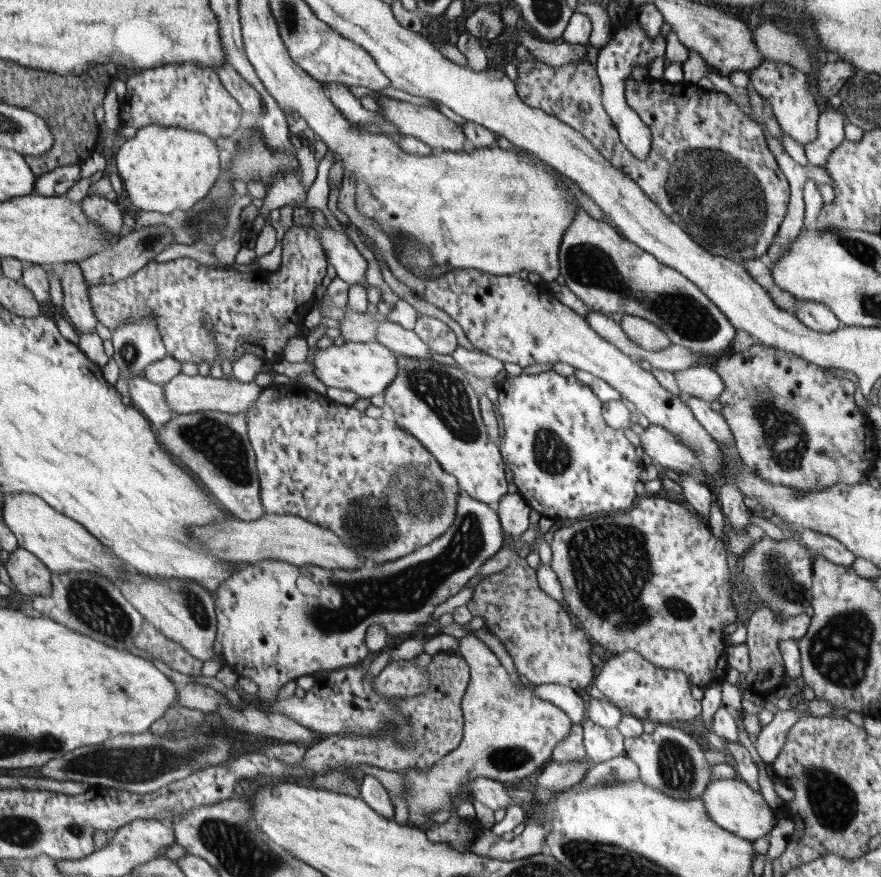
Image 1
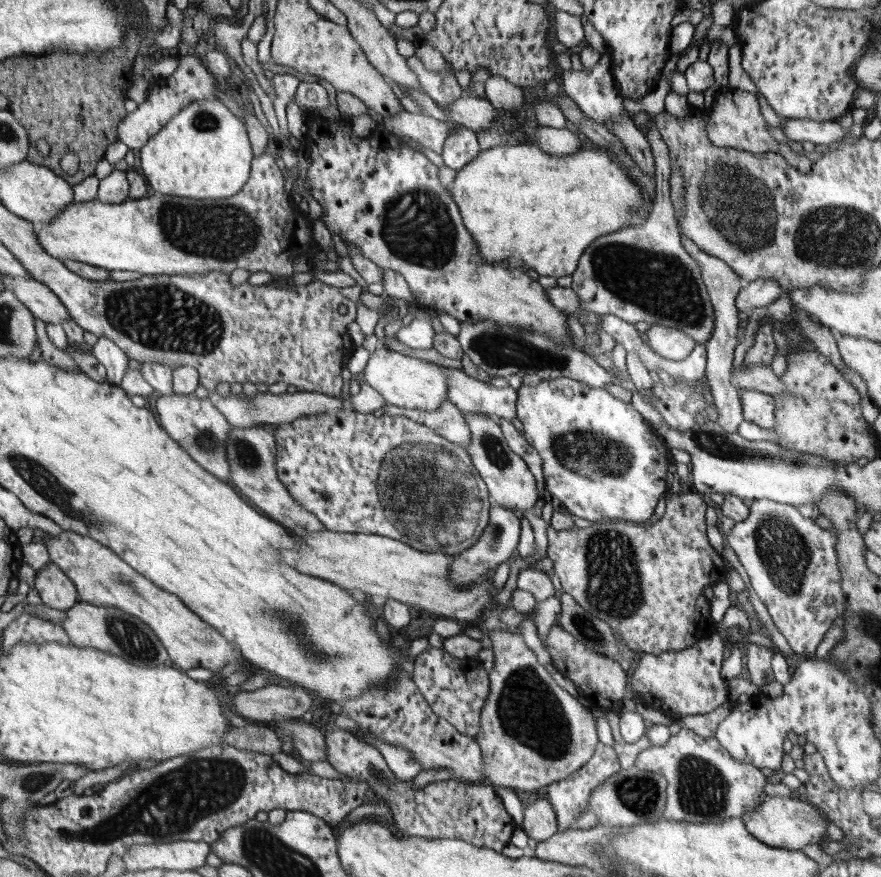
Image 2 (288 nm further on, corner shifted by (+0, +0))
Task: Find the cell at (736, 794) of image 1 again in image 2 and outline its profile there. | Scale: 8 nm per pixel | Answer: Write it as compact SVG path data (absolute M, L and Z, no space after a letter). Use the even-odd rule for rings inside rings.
M763 796L761 802L757 802L755 808L745 810L743 814L743 824L747 832L763 842L765 846L773 848L783 848L783 850L797 850L801 852L803 846L807 844L823 844L825 840L825 830L827 830L827 818L807 800L793 800L793 798L779 798L779 796Z

